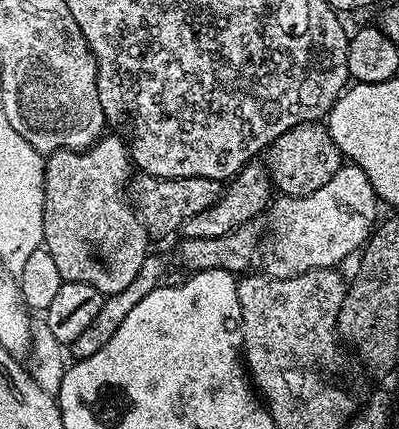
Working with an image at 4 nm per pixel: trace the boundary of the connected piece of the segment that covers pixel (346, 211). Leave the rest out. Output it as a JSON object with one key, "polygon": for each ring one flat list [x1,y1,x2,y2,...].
{"polygon":[[355,165,341,166,340,171,334,173,334,177,330,177,330,181,326,181,326,185,322,185,322,189,314,189,314,193,310,193,309,195,285,195,277,198,267,212,266,220,268,219,268,227,266,223,266,234,263,236,262,246,258,251,258,263,264,266,261,267,263,274,274,277,275,279,285,279,286,277,301,275,307,271,316,271,319,267,335,268,337,265,340,265,336,263,342,262,347,255,353,254,352,256,355,256,363,248,364,244,367,243,369,235,372,234,374,228,377,226,376,205,378,206,378,198,375,189,371,187,370,177,366,175,362,168]]}

